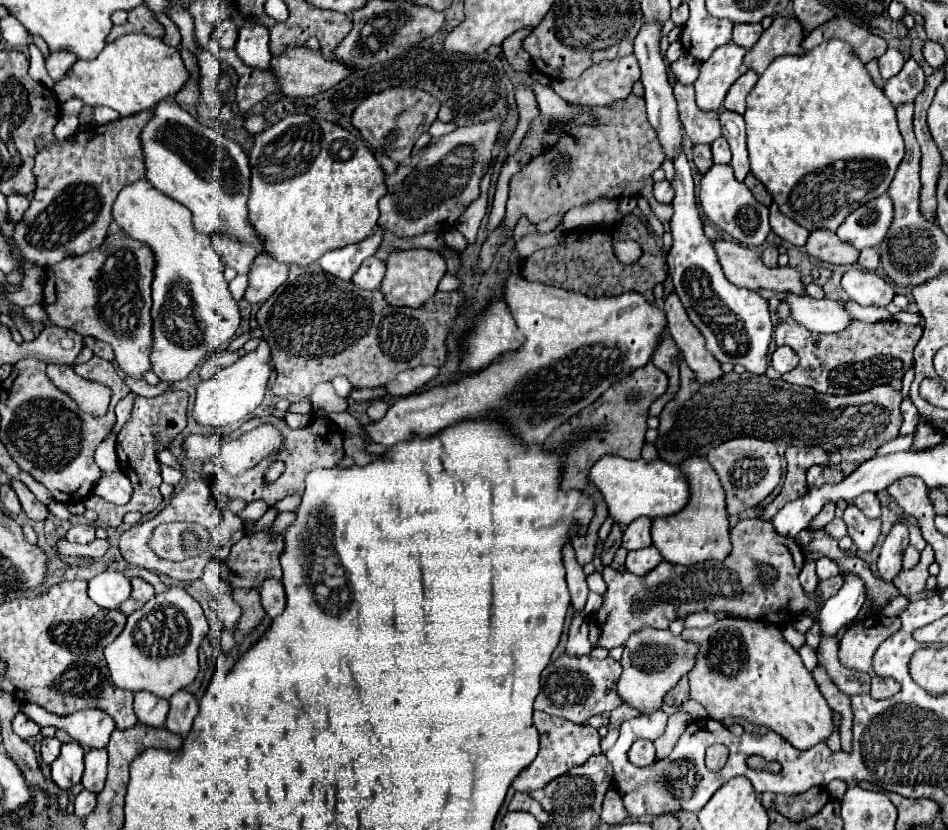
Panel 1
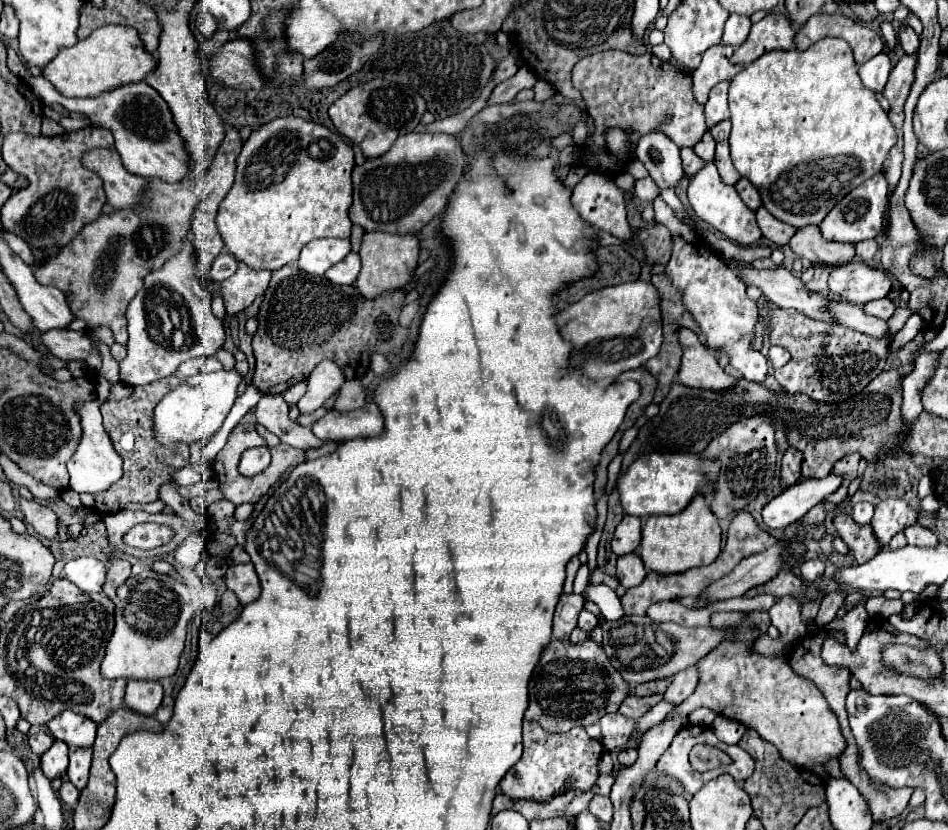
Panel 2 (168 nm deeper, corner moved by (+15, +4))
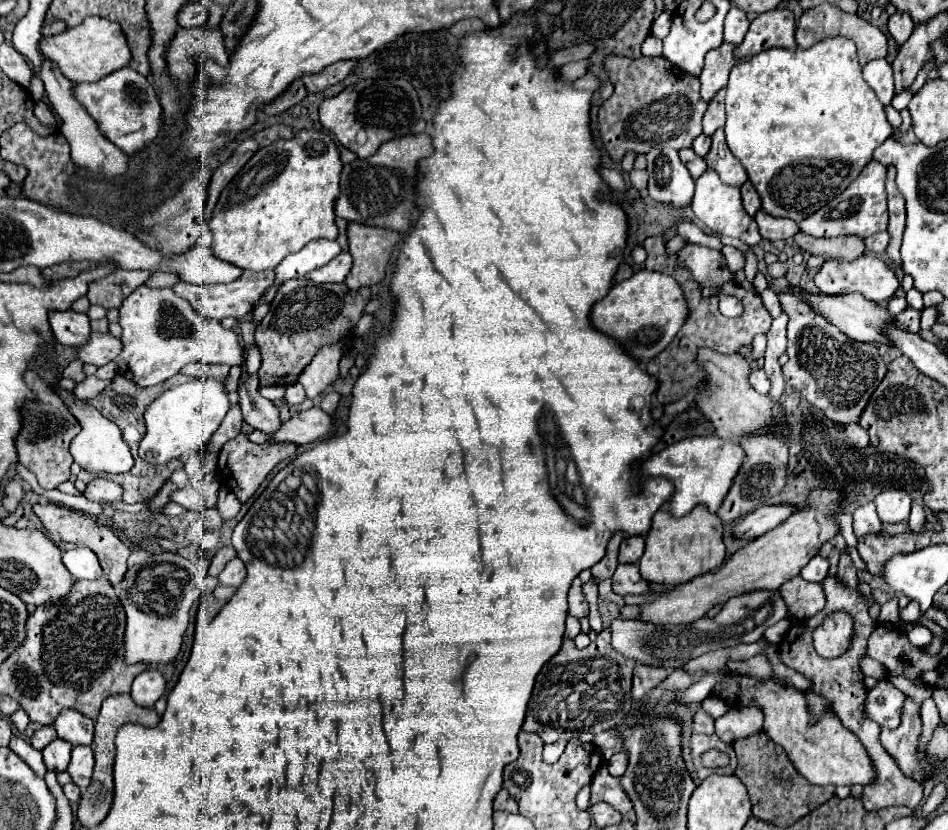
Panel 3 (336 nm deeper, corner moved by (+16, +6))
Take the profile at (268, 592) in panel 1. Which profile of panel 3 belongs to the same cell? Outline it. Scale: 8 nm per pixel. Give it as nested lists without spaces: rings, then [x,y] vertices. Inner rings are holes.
[[[230,559],[224,567],[224,571],[218,575],[218,579],[222,585],[238,587],[244,581],[244,575],[246,575],[246,565],[240,559]]]

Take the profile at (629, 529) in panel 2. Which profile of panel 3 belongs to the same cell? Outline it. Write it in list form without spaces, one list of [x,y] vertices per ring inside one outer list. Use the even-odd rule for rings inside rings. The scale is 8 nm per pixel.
[[[628,537],[620,545],[620,563],[638,563],[644,553],[644,537]]]

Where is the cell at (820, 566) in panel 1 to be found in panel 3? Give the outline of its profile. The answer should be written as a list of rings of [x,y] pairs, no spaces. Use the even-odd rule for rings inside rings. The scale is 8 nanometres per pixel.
[[[816,555],[814,559],[810,559],[810,563],[802,569],[802,573],[800,573],[800,575],[802,575],[806,581],[822,583],[822,581],[826,579],[826,575],[828,575],[828,567],[830,567],[828,559],[824,559],[824,557]]]

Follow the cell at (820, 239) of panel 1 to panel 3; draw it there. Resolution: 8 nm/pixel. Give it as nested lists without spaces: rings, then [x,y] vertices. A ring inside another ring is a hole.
[[[796,233],[794,241],[802,251],[810,255],[822,255],[824,259],[854,261],[864,253],[864,241],[858,235],[846,235],[844,239],[816,239],[804,233]]]

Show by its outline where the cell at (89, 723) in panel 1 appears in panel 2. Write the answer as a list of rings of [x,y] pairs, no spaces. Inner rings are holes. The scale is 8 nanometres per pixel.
[[[63,711],[57,717],[53,717],[53,721],[47,723],[49,733],[55,739],[65,741],[71,749],[75,747],[91,747],[95,741],[95,731],[97,725],[87,719],[85,715],[73,713],[73,711]]]

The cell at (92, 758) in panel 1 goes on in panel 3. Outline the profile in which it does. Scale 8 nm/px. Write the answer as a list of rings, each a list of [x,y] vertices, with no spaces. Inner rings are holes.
[[[72,747],[72,759],[68,765],[68,773],[80,789],[86,789],[90,785],[92,769],[94,769],[92,747]]]

